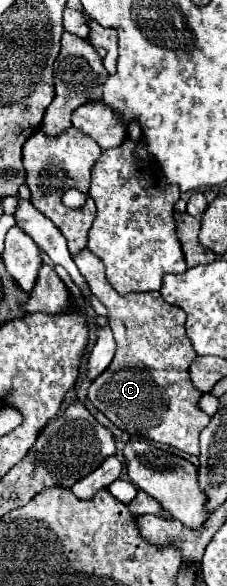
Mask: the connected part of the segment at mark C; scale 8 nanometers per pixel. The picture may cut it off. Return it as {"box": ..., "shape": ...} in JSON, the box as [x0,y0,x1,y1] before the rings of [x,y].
{"box":[72,249,210,455],"shape":[[[82,249],[82,253],[72,259],[92,295],[106,305],[116,339],[112,365],[92,381],[88,399],[116,427],[130,435],[176,447],[188,455],[198,455],[198,435],[210,423],[210,417],[198,407],[202,393],[192,385],[188,375],[188,367],[196,359],[196,353],[186,337],[186,313],[180,307],[166,303],[160,291],[118,295],[106,279],[102,261],[90,253],[90,249]]]}

